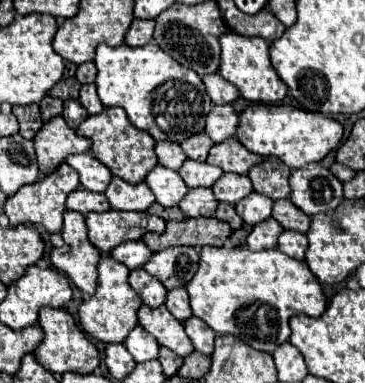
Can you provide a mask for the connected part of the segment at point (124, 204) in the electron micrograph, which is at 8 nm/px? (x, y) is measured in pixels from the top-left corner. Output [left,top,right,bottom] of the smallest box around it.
[105,177,155,211]

